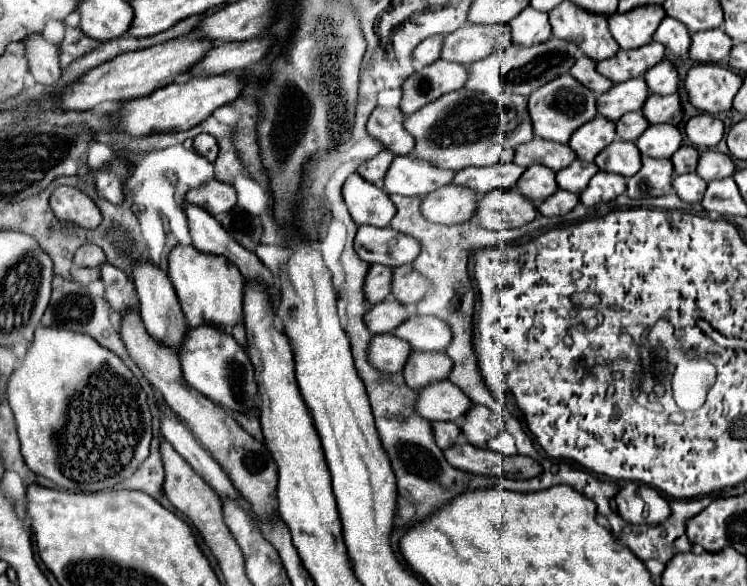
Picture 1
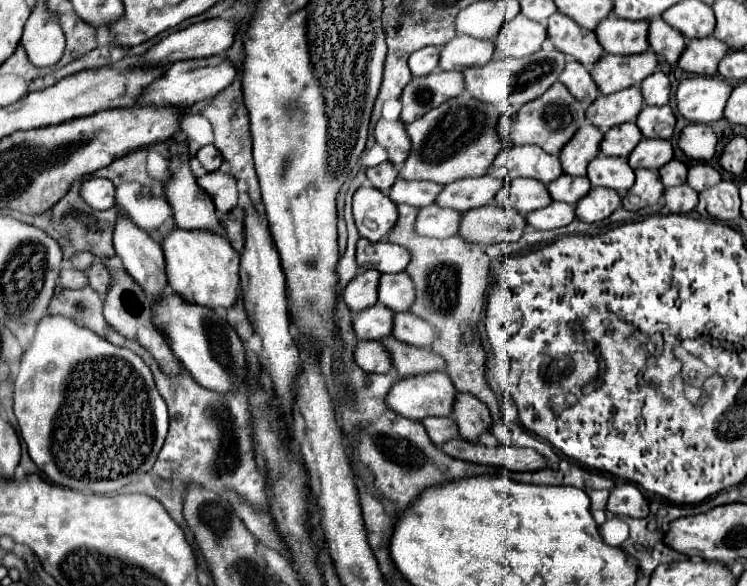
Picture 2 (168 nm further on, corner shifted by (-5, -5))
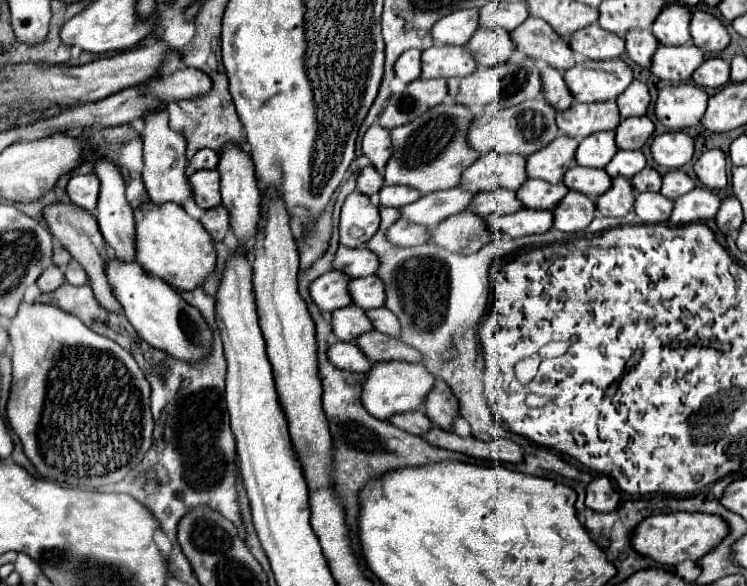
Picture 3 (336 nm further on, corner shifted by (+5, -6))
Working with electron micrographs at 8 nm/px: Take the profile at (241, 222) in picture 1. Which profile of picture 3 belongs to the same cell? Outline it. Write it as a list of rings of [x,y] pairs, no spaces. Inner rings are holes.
[[[216,206],[212,210],[206,210],[202,216],[202,226],[208,230],[214,242],[222,242],[228,234],[228,210],[224,206]]]

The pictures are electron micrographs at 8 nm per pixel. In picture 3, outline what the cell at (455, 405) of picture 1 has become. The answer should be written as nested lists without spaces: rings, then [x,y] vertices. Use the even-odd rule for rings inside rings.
[[[382,362],[372,366],[368,372],[364,390],[362,390],[362,404],[364,408],[380,420],[388,420],[392,414],[414,412],[422,408],[426,402],[426,394],[434,388],[434,376],[422,364],[406,364],[406,362]]]

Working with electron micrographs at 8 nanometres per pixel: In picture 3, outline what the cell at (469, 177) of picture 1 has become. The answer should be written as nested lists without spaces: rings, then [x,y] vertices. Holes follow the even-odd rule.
[[[456,186],[450,190],[438,190],[434,194],[426,194],[420,200],[400,208],[400,212],[402,212],[402,218],[414,224],[434,228],[448,216],[466,210],[472,202],[472,196],[474,192],[466,192],[460,186]]]

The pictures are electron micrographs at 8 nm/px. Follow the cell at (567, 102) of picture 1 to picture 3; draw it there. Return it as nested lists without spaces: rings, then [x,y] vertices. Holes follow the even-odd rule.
[[[534,98],[534,100],[526,100],[512,108],[504,108],[500,112],[496,112],[494,116],[490,116],[490,114],[476,116],[470,126],[470,132],[468,132],[468,144],[474,150],[478,150],[480,154],[496,150],[500,154],[516,152],[516,154],[530,156],[530,154],[538,152],[540,148],[548,146],[556,136],[558,136],[556,110],[550,110],[550,106],[546,106],[546,102],[542,102],[542,98]]]

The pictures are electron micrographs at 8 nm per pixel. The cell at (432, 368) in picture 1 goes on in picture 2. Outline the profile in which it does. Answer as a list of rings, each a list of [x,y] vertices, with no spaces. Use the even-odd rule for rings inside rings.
[[[392,335],[384,337],[382,345],[390,353],[392,365],[396,367],[400,377],[420,375],[428,371],[444,371],[444,359],[426,347],[406,345],[402,341],[396,341]]]

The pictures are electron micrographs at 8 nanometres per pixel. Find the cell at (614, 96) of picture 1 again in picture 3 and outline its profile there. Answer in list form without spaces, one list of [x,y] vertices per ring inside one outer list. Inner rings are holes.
[[[574,102],[568,110],[556,116],[556,122],[560,132],[576,140],[582,140],[600,130],[614,130],[620,124],[620,116],[616,102]]]

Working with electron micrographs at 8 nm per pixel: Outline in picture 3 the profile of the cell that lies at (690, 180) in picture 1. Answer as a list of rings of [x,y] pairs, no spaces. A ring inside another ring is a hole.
[[[642,192],[634,202],[634,212],[646,224],[668,222],[674,210],[674,200],[668,200],[660,192]]]

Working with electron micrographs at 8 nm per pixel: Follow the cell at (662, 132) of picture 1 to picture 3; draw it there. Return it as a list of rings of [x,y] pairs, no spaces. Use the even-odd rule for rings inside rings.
[[[618,150],[616,156],[612,158],[612,162],[604,168],[612,178],[616,176],[626,176],[632,178],[634,174],[638,174],[642,168],[646,166],[646,156],[642,150]]]

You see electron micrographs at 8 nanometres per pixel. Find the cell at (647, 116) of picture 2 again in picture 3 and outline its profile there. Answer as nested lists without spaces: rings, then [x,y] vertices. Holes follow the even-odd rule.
[[[648,116],[626,118],[616,128],[616,144],[622,150],[640,150],[654,132],[654,124]]]

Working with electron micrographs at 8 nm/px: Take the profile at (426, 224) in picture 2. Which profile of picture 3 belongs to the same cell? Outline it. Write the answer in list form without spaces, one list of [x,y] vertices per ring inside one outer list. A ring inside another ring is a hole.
[[[400,218],[394,226],[390,226],[390,230],[386,234],[392,244],[402,246],[402,248],[426,244],[430,240],[430,228],[414,226],[412,222],[406,222],[404,218]]]

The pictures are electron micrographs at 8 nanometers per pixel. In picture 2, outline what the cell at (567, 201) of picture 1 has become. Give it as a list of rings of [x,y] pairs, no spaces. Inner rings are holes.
[[[550,203],[548,207],[540,209],[540,211],[532,211],[526,215],[526,223],[532,229],[538,231],[548,231],[548,229],[558,229],[558,227],[566,227],[568,223],[574,221],[574,205],[564,205],[564,203]]]

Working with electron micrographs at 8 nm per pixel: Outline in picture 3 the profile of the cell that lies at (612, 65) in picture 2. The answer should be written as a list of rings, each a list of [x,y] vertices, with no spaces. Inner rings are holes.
[[[584,60],[564,72],[564,80],[578,102],[616,100],[634,80],[632,68],[622,60]]]

